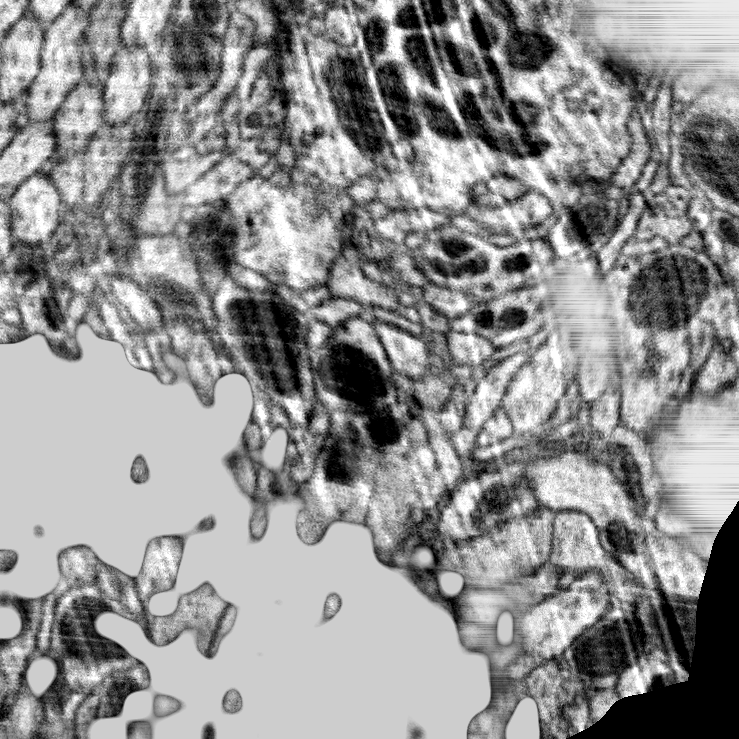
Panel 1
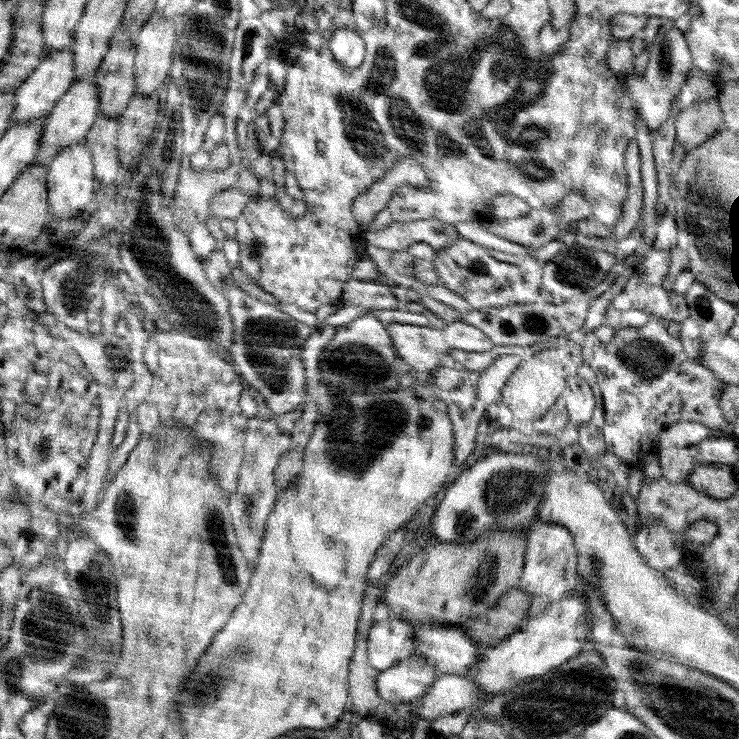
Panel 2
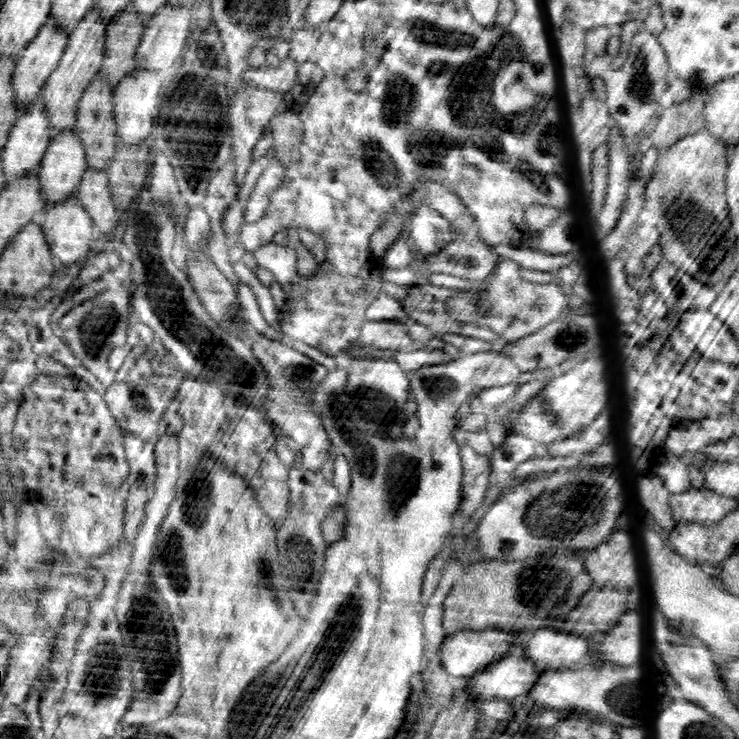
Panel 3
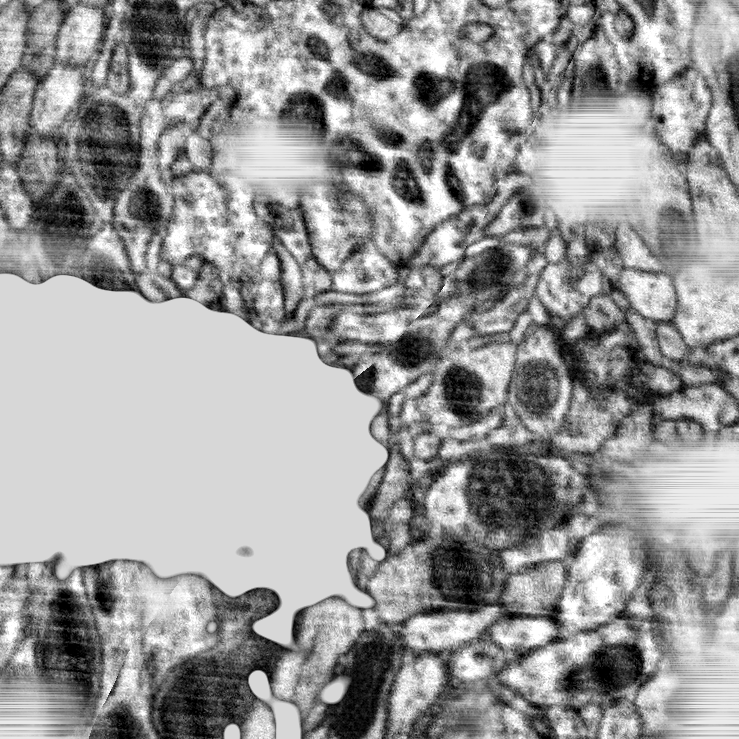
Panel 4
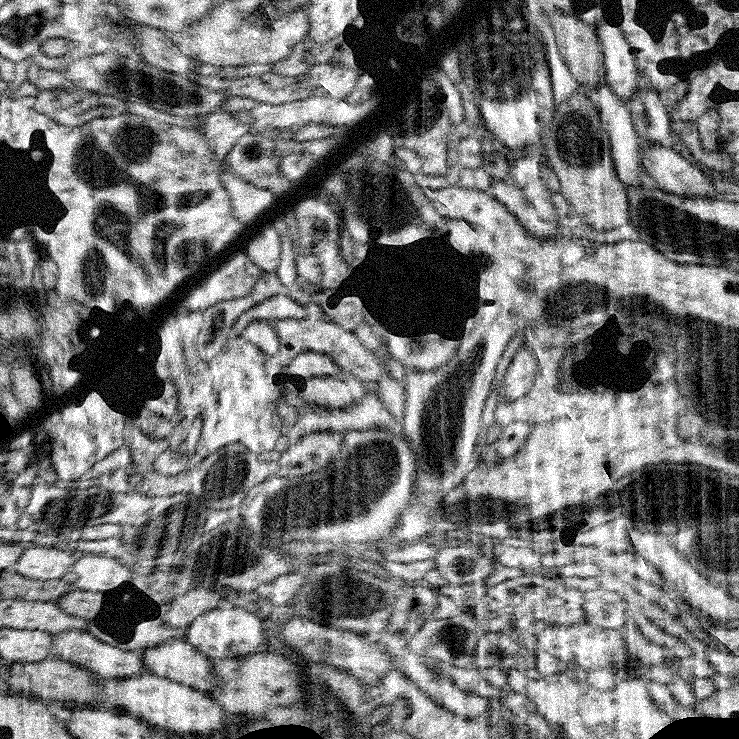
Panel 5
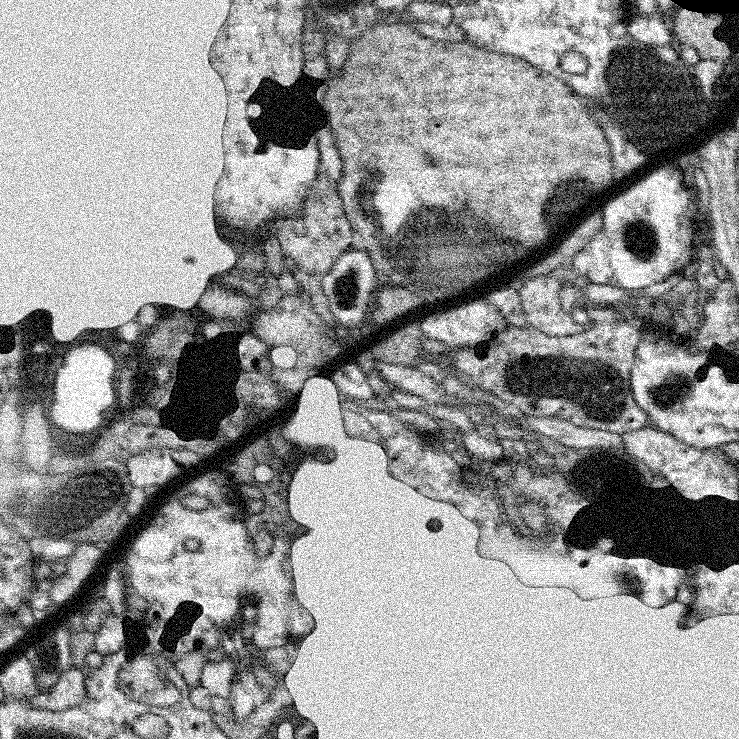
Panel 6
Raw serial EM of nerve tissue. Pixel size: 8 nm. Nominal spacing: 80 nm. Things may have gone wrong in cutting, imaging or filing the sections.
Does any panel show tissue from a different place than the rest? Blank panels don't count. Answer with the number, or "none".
6

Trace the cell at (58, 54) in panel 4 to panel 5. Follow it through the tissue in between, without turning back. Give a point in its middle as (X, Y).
(45, 563)

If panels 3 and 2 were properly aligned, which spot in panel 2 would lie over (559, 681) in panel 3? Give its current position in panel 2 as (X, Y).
(464, 689)

